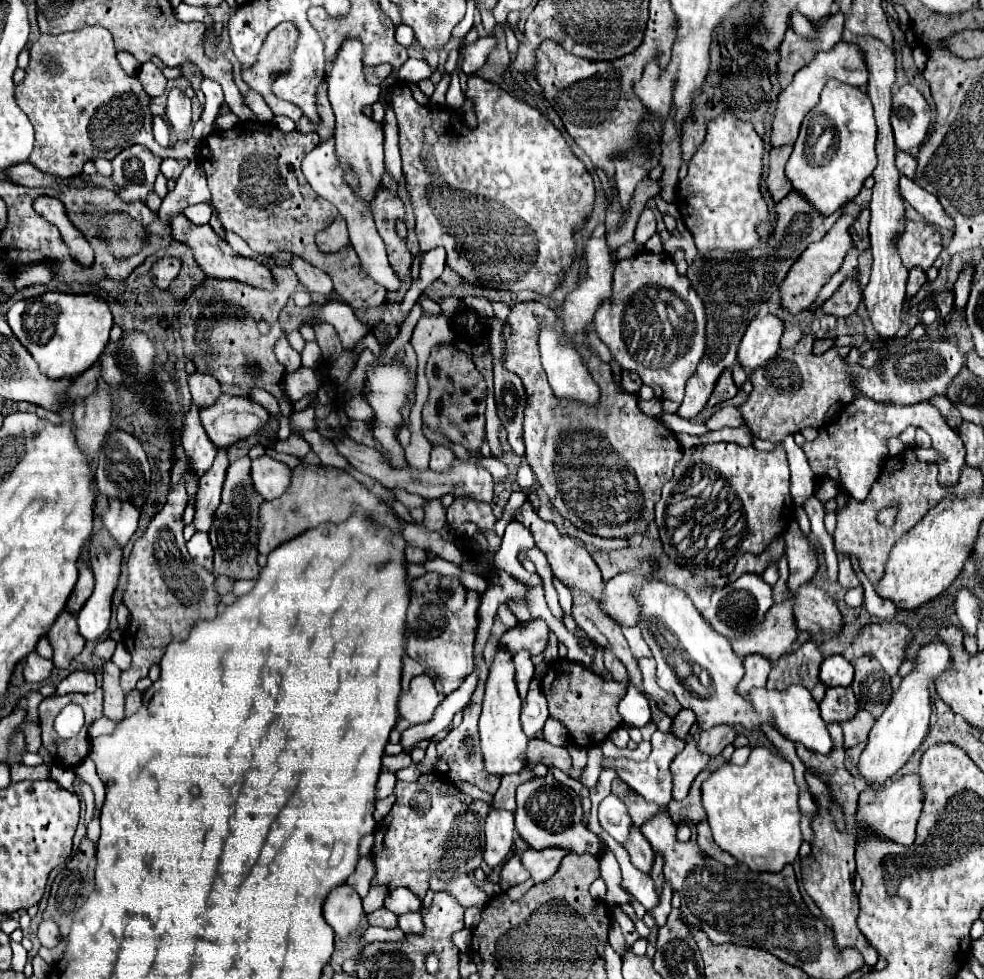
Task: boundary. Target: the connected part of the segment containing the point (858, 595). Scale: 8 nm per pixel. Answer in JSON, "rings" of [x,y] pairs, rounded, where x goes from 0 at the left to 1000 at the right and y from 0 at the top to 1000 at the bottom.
{"rings":[[[875,601],[861,603],[861,607],[859,607],[859,617],[861,617],[863,621],[873,621],[873,619],[877,619],[877,603],[875,603]]]}

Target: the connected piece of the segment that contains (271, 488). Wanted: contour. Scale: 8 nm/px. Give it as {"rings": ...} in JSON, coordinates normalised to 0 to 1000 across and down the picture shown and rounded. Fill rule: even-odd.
{"rings":[[[273,466],[255,470],[257,498],[269,511],[284,509],[294,496],[294,486],[296,486],[296,480],[288,472],[282,472]]]}

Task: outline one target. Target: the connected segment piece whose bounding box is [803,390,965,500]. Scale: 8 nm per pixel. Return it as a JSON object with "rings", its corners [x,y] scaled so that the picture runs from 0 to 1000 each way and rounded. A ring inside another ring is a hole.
{"rings":[[[869,398],[867,409],[861,415],[861,427],[859,427],[859,415],[853,421],[853,427],[847,433],[840,433],[832,439],[832,447],[826,451],[820,451],[816,456],[822,474],[826,478],[826,484],[830,488],[847,488],[849,492],[857,492],[857,498],[869,509],[879,511],[883,505],[885,494],[895,484],[897,472],[901,470],[901,456],[899,449],[905,445],[914,445],[922,435],[934,435],[938,437],[946,449],[948,458],[956,462],[958,470],[954,472],[954,494],[964,496],[975,490],[977,476],[981,474],[981,456],[973,439],[968,439],[956,421],[948,413],[928,413],[928,415],[905,415],[905,413],[893,413],[881,404],[877,404],[873,398]]]}

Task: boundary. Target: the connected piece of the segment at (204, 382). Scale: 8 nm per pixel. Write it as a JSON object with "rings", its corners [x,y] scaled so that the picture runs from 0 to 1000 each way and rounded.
{"rings":[[[198,380],[198,382],[192,382],[192,398],[194,398],[196,411],[202,417],[208,417],[208,415],[216,413],[216,409],[223,404],[225,394],[214,382]]]}

